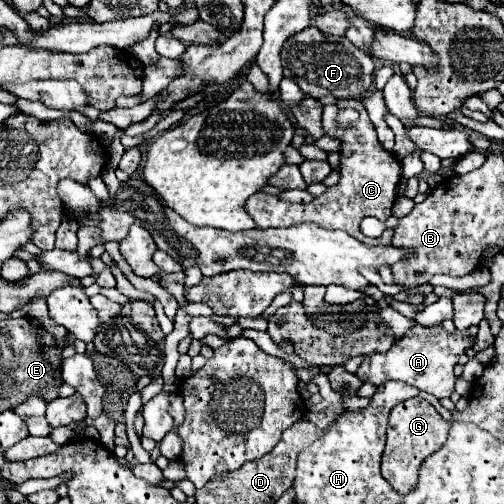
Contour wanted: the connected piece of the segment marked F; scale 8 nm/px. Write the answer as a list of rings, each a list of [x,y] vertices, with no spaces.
[[[305,28],[283,44],[281,60],[285,78],[295,80],[297,86],[313,98],[321,98],[325,94],[333,94],[335,98],[363,98],[373,88],[373,58],[355,48],[345,36],[337,38],[327,36],[317,28]]]

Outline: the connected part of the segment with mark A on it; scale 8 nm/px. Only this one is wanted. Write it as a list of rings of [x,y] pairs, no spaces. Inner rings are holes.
[[[411,326],[403,338],[399,338],[391,350],[387,352],[375,352],[369,354],[361,366],[357,368],[357,376],[361,382],[369,382],[369,384],[383,384],[387,380],[401,380],[407,382],[419,390],[425,390],[429,394],[433,394],[435,398],[449,398],[453,394],[455,388],[455,374],[453,368],[457,364],[457,356],[465,354],[467,348],[471,348],[475,344],[475,336],[469,334],[469,330],[453,330],[447,332],[443,330],[443,326]]]

